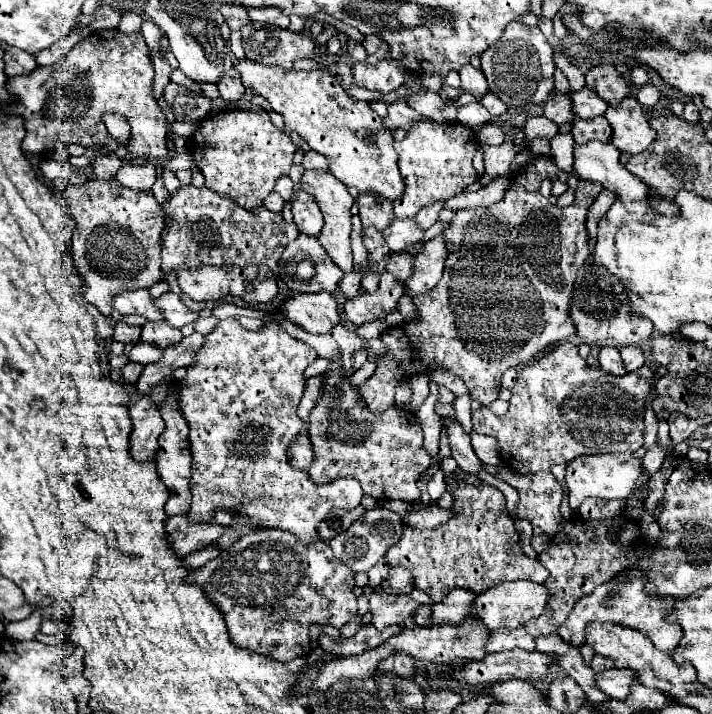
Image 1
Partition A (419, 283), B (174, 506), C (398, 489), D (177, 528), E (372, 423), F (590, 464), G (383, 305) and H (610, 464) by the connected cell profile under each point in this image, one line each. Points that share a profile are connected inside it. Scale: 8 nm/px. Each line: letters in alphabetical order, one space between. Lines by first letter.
A
B
C E
D
F H
G

